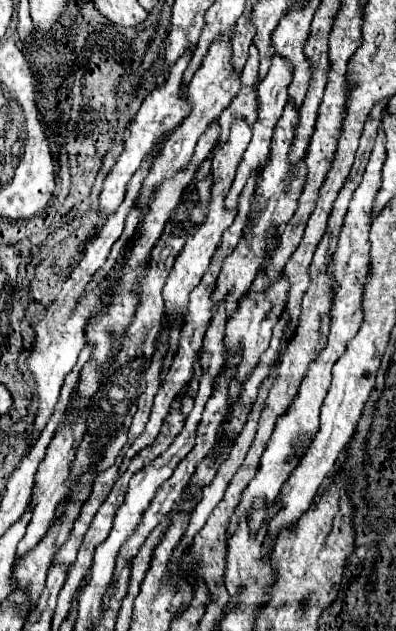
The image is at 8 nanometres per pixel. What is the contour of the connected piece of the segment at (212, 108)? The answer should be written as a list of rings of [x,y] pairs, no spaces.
[[[226,35],[226,37],[222,37],[222,41],[216,41],[214,45],[210,45],[210,49],[208,49],[208,53],[206,53],[206,57],[204,57],[200,69],[194,73],[194,77],[192,77],[192,81],[190,81],[190,85],[188,85],[188,91],[186,91],[186,99],[188,99],[188,103],[192,105],[192,111],[190,111],[190,115],[178,125],[178,129],[174,129],[174,133],[170,133],[170,137],[164,141],[162,151],[160,151],[160,155],[154,159],[154,165],[152,165],[152,169],[150,169],[150,173],[148,173],[148,177],[146,177],[146,181],[144,181],[144,185],[142,185],[142,191],[140,191],[140,195],[138,195],[138,201],[136,201],[136,205],[132,207],[130,215],[126,217],[124,233],[122,233],[122,237],[112,245],[110,257],[108,257],[106,265],[102,267],[102,271],[108,273],[108,271],[116,265],[116,261],[118,261],[118,257],[120,257],[124,245],[126,245],[128,239],[134,235],[134,231],[136,231],[136,227],[138,227],[138,221],[140,221],[140,217],[142,217],[142,213],[144,213],[144,209],[146,209],[150,197],[154,195],[154,189],[156,189],[162,181],[174,177],[178,171],[182,171],[182,169],[188,165],[188,161],[190,161],[190,157],[192,157],[192,153],[194,153],[194,147],[196,147],[200,135],[210,127],[210,123],[214,123],[214,121],[220,117],[220,113],[226,109],[226,105],[230,105],[234,93],[238,93],[240,75],[234,75],[234,71],[232,71],[228,59],[230,59],[230,35]]]

